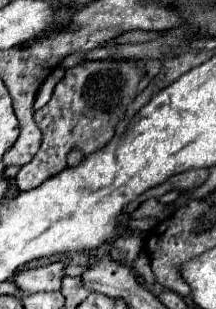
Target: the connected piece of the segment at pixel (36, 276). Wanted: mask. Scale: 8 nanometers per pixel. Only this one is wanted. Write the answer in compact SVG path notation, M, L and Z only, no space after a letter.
M54 262L48 266L38 266L38 268L28 268L16 276L16 284L26 292L50 292L50 290L60 290L62 288L62 278L64 278L64 264Z

